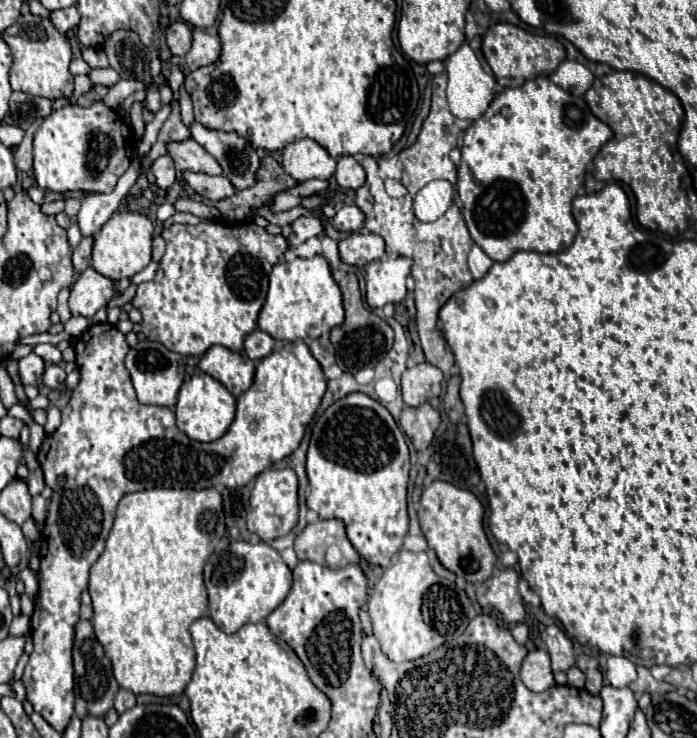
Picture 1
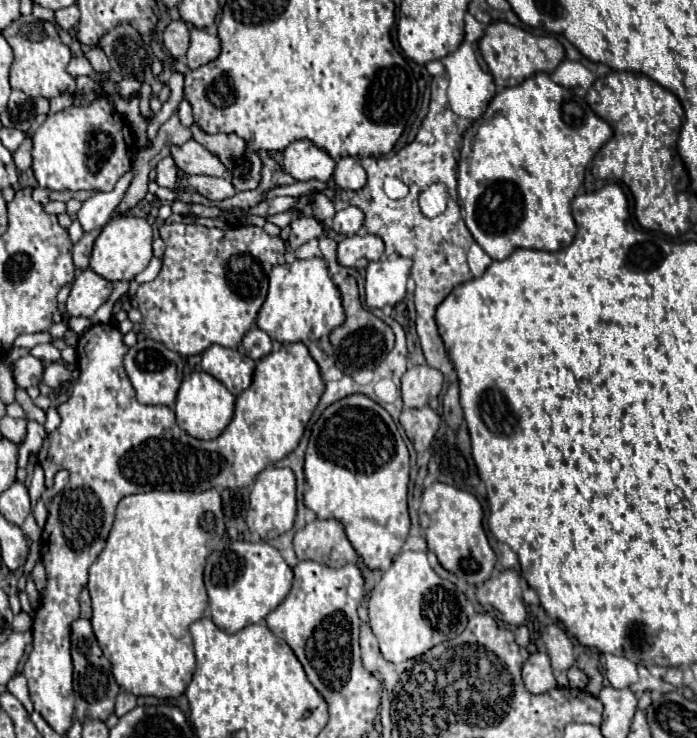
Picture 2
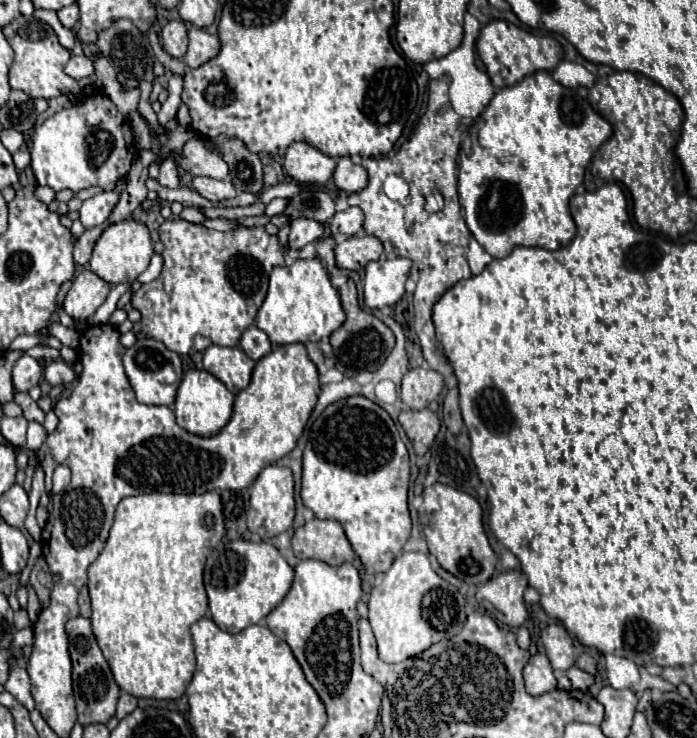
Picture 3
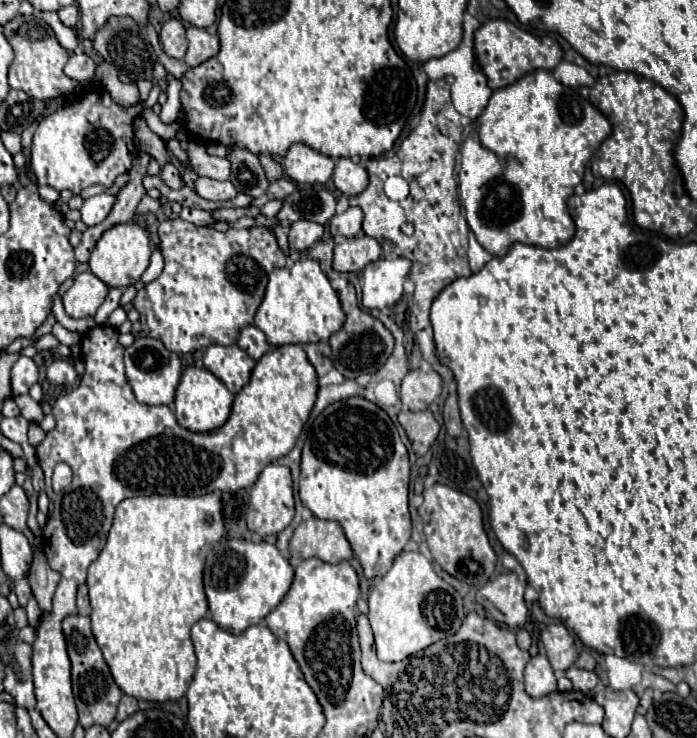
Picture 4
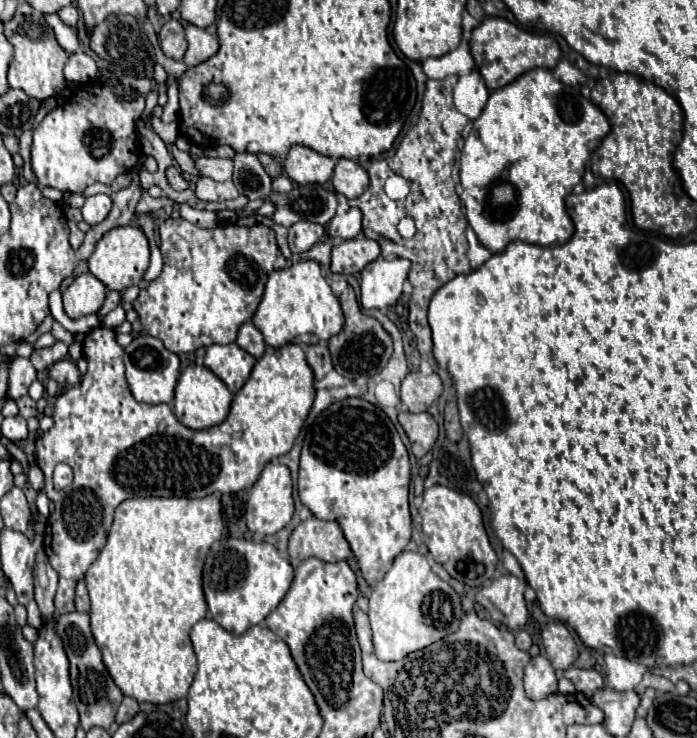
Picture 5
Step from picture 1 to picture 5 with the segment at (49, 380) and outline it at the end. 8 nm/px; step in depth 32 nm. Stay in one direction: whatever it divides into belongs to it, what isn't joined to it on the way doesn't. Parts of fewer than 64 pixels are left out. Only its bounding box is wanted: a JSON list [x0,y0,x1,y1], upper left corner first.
[48,358,80,386]

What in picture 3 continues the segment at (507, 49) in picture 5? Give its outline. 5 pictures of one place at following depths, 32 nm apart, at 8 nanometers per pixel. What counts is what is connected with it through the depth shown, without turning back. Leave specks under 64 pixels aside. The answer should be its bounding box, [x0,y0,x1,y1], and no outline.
[476,20,564,88]

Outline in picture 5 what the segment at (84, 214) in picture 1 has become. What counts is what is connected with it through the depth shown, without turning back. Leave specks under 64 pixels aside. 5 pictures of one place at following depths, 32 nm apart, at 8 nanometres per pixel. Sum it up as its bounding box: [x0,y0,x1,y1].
[82,194,112,226]

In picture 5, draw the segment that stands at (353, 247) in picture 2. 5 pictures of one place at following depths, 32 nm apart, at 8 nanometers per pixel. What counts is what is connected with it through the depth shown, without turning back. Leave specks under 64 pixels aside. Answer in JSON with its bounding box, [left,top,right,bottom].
[332,236,380,274]

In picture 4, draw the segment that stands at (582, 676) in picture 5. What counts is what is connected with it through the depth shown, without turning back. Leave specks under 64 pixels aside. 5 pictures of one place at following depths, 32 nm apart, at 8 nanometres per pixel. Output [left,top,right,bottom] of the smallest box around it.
[566,666,600,694]

